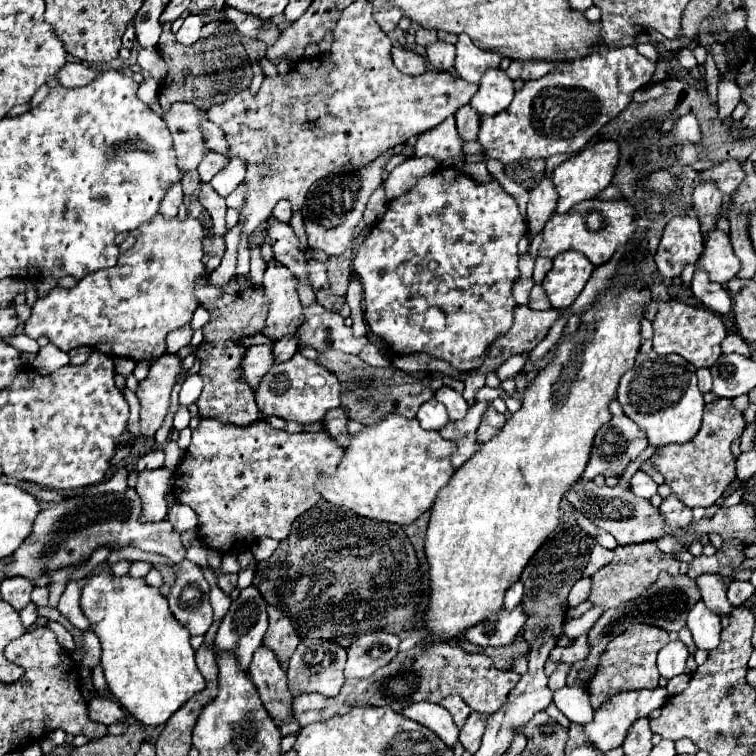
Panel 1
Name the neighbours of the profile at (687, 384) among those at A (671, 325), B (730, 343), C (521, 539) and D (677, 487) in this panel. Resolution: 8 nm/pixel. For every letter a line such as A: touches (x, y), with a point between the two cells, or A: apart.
A: touches (679, 355)
B: apart
C: touches (624, 373)
D: touches (693, 436)

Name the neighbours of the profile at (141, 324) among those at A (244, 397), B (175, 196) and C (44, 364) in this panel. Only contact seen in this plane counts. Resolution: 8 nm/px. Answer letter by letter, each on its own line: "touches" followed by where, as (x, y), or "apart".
A: touches (194, 287)
B: touches (166, 218)
C: touches (58, 347)

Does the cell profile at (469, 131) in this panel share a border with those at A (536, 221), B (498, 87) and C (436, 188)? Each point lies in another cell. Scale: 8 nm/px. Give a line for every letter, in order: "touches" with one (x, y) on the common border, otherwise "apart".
A: apart
B: touches (474, 108)
C: apart

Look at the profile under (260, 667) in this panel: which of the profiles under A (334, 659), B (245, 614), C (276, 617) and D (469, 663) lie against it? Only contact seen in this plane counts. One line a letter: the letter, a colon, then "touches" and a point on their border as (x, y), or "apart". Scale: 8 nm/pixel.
A: touches (287, 685)
B: touches (253, 656)
C: touches (276, 657)
D: touches (292, 708)

